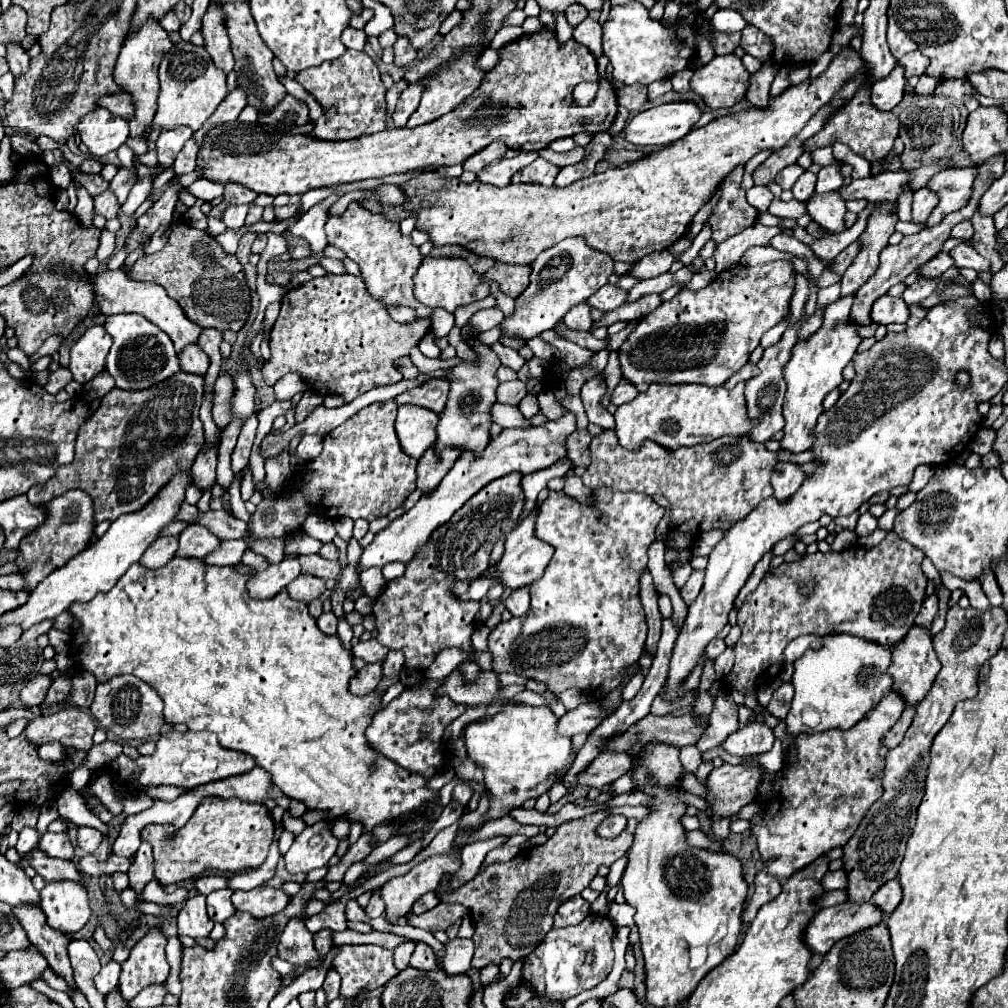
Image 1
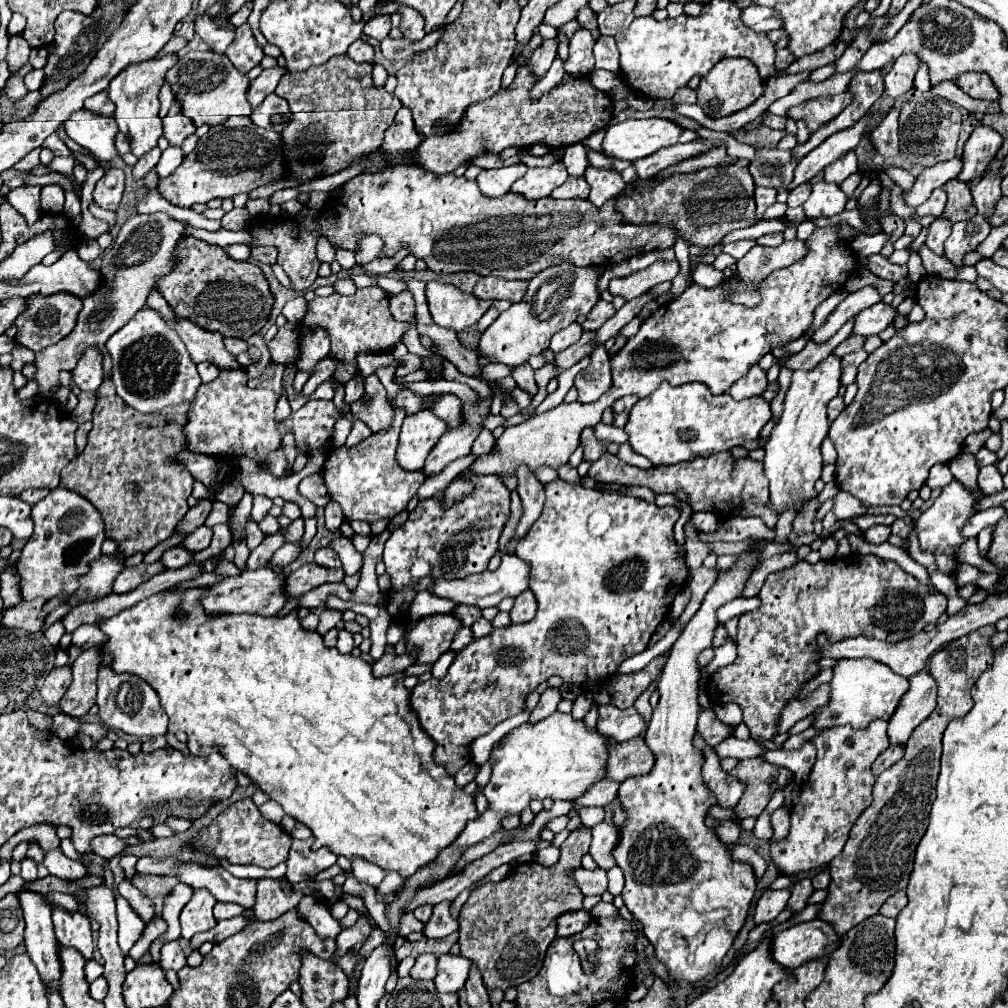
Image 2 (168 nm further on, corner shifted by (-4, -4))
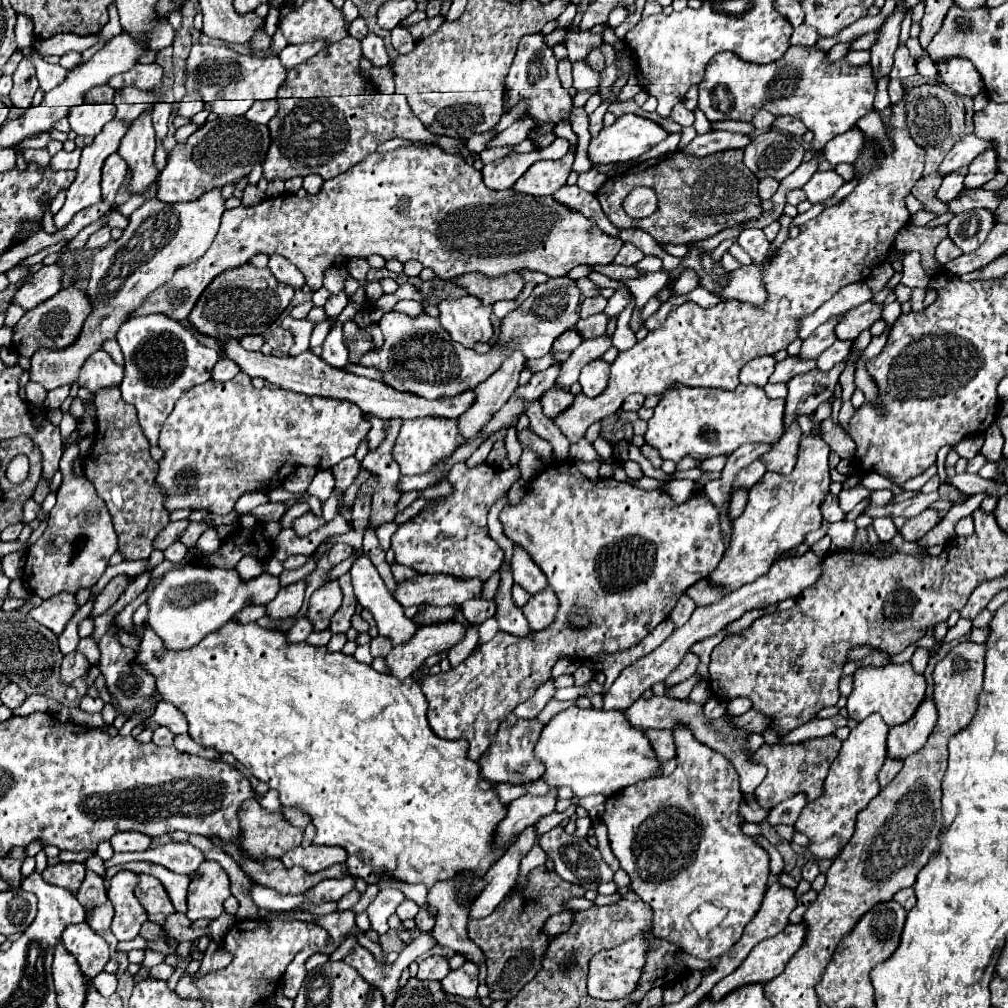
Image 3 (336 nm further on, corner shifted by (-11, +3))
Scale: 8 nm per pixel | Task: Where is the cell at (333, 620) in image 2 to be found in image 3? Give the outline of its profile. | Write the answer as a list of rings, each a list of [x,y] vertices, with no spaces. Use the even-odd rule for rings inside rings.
[[[326,629],[322,632],[312,632],[306,641],[314,646],[326,646],[331,637],[332,633],[329,629]]]

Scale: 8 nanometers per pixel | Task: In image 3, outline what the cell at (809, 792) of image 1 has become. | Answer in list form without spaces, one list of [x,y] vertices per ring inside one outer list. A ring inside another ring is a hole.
[[[878,713],[866,717],[860,721],[848,735],[848,739],[842,743],[842,749],[832,761],[828,777],[824,779],[824,793],[820,799],[810,801],[794,829],[804,833],[810,839],[808,851],[820,861],[820,859],[834,859],[842,847],[848,843],[848,839],[854,833],[856,815],[870,803],[872,797],[878,795],[878,771],[886,759],[886,739],[888,739],[888,725],[884,725],[882,717]]]

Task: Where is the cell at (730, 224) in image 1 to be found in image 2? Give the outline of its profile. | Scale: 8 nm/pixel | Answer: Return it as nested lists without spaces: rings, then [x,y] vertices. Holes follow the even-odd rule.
[[[737,160],[717,168],[703,168],[689,174],[673,174],[643,190],[629,190],[615,202],[615,210],[621,212],[623,224],[661,224],[673,226],[677,238],[707,248],[715,246],[725,234],[737,228],[749,228],[755,218],[755,184],[749,176],[749,160]]]

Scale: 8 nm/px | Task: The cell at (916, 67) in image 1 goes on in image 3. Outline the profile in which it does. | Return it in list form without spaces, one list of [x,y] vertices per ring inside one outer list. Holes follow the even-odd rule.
[[[898,47],[898,51],[894,53],[894,65],[892,65],[892,71],[890,71],[890,77],[892,79],[908,79],[912,75],[916,75],[918,69],[916,69],[916,61],[914,57],[910,55],[908,47]]]

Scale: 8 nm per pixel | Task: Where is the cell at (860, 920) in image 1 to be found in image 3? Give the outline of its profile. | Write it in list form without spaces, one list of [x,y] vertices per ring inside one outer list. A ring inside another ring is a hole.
[[[796,923],[796,925],[786,925],[786,929],[784,931],[780,931],[776,937],[768,937],[768,939],[764,939],[764,941],[760,941],[760,945],[756,945],[752,951],[750,951],[750,955],[742,961],[742,965],[734,971],[734,973],[730,973],[728,977],[724,977],[722,981],[718,981],[716,985],[714,985],[714,989],[710,991],[710,997],[714,997],[714,999],[720,999],[720,997],[724,997],[724,995],[728,995],[732,989],[736,989],[736,987],[740,987],[740,985],[746,985],[746,983],[768,983],[770,979],[774,979],[776,975],[780,975],[782,971],[784,971],[784,967],[788,965],[788,961],[794,957],[794,953],[802,947],[802,943],[804,943],[804,939],[806,939],[806,923]]]

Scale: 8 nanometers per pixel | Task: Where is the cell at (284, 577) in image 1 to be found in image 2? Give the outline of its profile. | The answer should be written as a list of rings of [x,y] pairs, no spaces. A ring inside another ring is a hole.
[[[271,568],[259,570],[245,570],[239,576],[223,578],[221,582],[207,586],[205,594],[201,596],[201,606],[207,614],[261,614],[261,616],[275,616],[285,606],[285,596],[281,596],[281,580],[285,576],[277,576]]]

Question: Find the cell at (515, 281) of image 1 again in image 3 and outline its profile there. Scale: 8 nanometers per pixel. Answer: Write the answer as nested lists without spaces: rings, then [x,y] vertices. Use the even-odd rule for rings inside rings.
[[[466,273],[456,277],[456,283],[464,285],[468,293],[476,295],[484,305],[496,303],[500,299],[516,299],[524,289],[524,279],[520,273],[508,273],[494,279],[482,273]]]

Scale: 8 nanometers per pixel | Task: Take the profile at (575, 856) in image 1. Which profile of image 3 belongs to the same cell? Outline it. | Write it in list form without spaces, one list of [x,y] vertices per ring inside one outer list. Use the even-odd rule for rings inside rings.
[[[540,865],[528,873],[528,883],[518,891],[510,891],[488,917],[470,919],[468,937],[486,953],[486,983],[490,999],[510,999],[536,977],[550,943],[550,937],[544,933],[544,923],[554,913],[564,911],[564,903],[572,897],[584,897],[584,889],[564,881],[554,871],[546,871],[544,865]]]

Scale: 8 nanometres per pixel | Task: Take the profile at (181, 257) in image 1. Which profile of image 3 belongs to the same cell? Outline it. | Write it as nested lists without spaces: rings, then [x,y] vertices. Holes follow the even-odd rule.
[[[252,263],[220,273],[208,289],[202,293],[200,301],[194,305],[188,321],[204,335],[224,339],[224,337],[244,337],[244,335],[262,335],[288,307],[294,297],[294,289],[280,285],[268,267],[258,269]]]

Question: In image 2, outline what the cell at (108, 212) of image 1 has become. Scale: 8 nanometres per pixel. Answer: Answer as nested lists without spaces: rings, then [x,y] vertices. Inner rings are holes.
[[[107,168],[93,190],[93,200],[105,210],[117,210],[125,188],[125,172],[121,168]]]

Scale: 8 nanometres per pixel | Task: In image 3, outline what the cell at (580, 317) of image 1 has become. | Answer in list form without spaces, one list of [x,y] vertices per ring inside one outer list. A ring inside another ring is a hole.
[[[568,329],[568,333],[562,333],[562,335],[554,341],[552,347],[554,347],[556,351],[568,351],[568,353],[572,353],[580,343],[582,343],[580,331],[578,331],[578,329]]]

